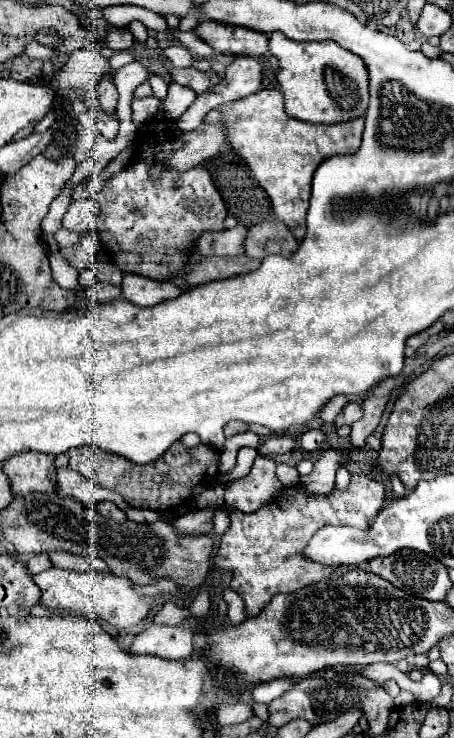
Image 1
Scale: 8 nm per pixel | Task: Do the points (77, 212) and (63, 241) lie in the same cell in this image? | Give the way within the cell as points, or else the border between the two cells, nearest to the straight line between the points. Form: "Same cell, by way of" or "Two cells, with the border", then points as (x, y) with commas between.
Two cells, with the border (61, 228), (69, 229), (70, 231), (75, 231), (76, 233), (79, 233), (81, 236)

